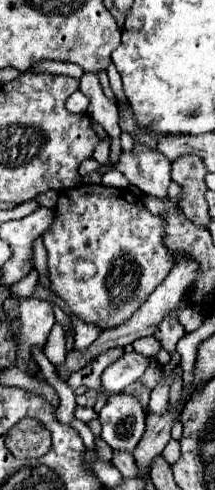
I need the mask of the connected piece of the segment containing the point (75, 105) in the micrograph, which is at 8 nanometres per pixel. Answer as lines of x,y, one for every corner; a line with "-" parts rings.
77,90
75,94
69,96
69,100
67,100
69,112
87,112
87,108
89,108
89,98
81,90

